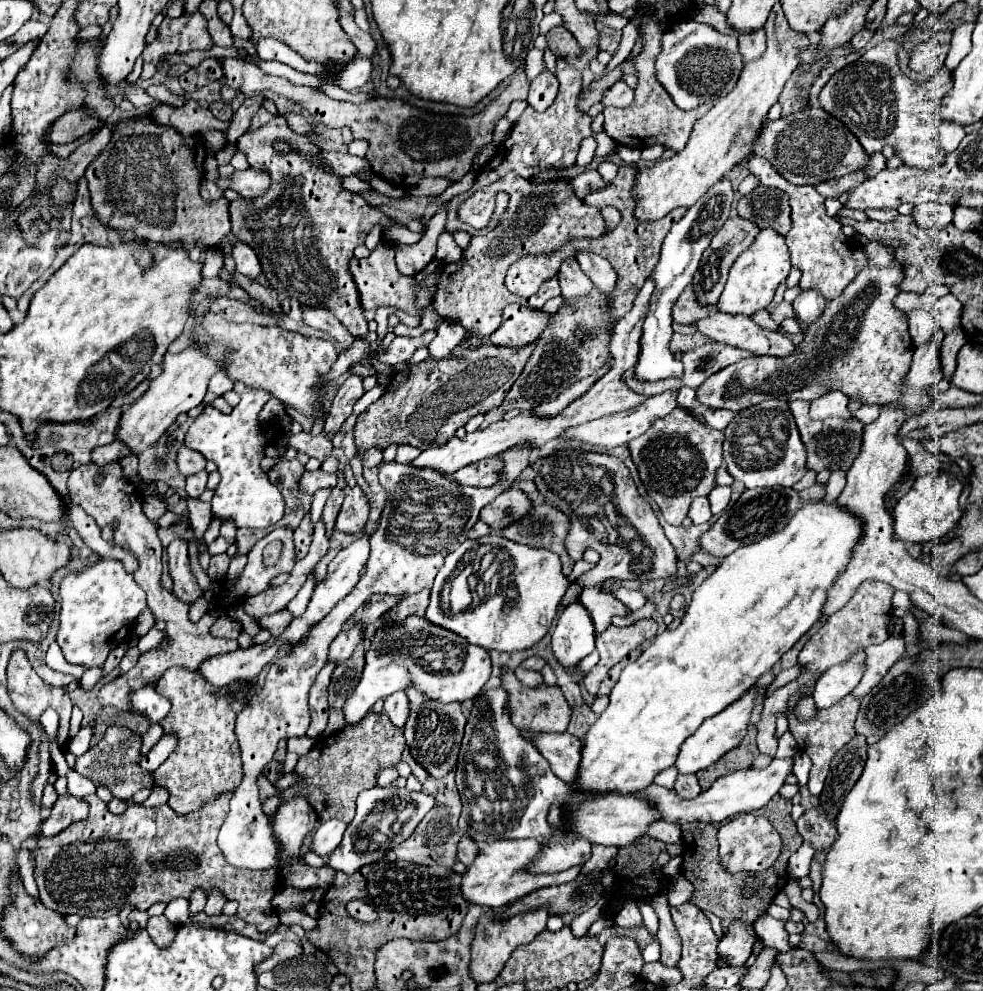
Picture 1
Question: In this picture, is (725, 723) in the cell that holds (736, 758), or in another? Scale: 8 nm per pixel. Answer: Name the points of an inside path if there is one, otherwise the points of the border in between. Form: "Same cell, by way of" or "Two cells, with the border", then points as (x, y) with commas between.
Two cells, with the border (696, 774), (716, 763), (731, 749), (738, 747), (739, 743), (743, 741), (743, 737), (747, 734), (747, 727), (750, 724)

